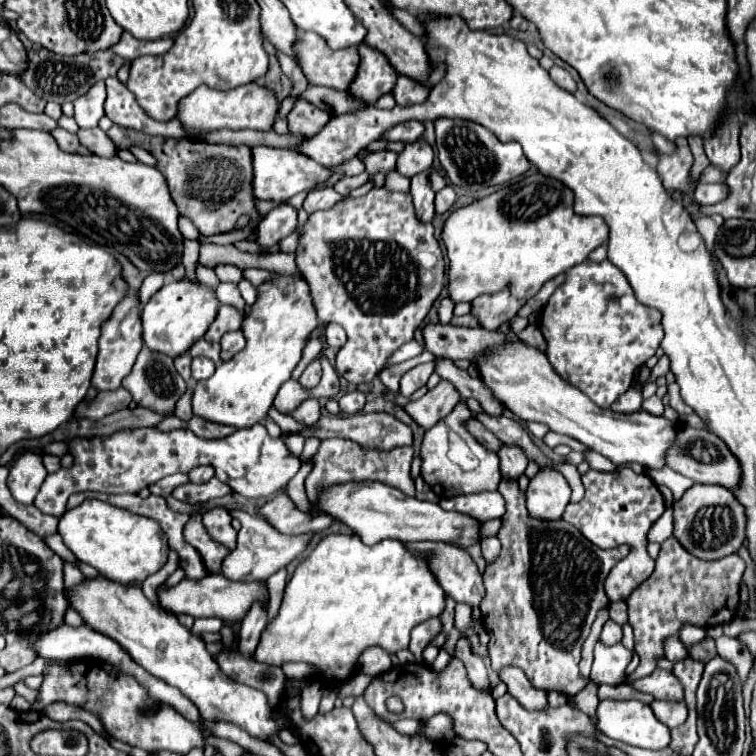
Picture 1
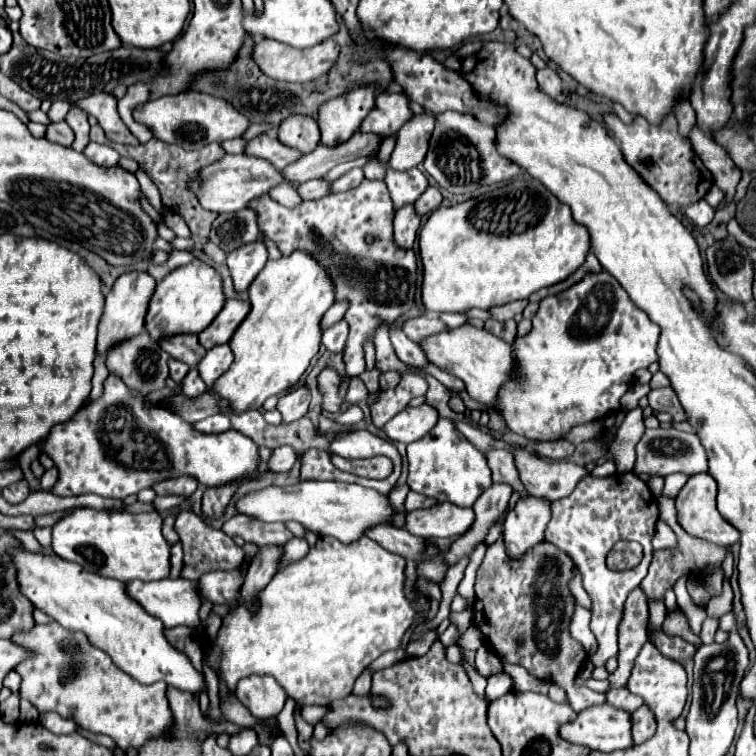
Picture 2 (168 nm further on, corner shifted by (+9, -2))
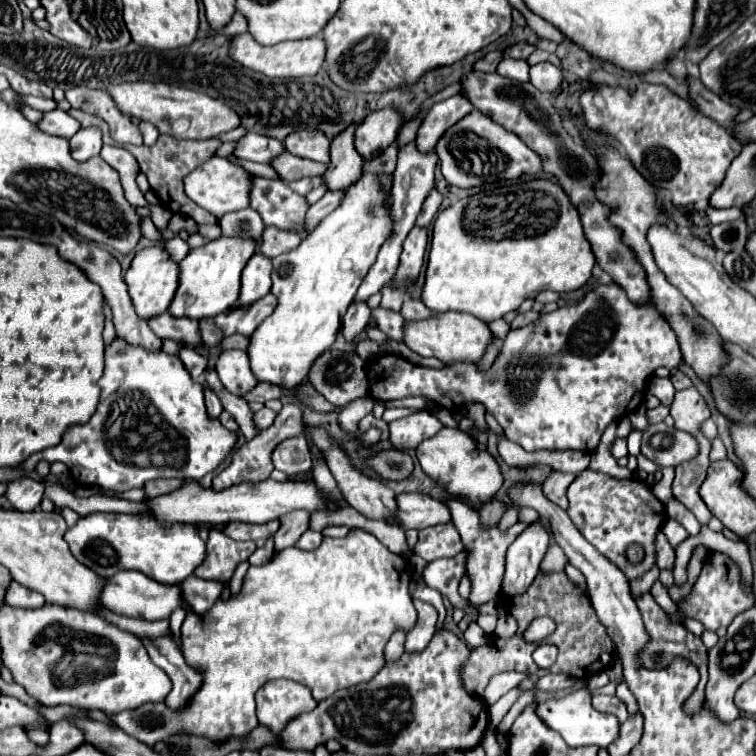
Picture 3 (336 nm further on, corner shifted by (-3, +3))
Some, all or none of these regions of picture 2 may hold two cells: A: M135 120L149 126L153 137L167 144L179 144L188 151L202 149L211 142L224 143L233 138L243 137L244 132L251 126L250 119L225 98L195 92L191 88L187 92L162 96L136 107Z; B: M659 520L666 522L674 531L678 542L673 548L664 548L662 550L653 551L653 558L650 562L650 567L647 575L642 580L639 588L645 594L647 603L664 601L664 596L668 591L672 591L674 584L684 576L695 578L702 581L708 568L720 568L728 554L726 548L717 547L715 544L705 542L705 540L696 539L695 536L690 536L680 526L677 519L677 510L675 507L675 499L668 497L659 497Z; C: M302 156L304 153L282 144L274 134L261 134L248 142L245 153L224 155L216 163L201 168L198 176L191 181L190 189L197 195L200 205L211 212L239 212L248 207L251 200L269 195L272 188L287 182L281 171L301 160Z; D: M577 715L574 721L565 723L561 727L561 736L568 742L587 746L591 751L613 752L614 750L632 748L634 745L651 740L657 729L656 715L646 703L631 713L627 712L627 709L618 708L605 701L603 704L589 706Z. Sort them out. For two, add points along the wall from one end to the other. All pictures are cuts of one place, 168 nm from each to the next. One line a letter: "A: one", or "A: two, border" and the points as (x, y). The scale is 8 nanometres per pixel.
A: one
B: one
C: two, border (245, 153), (267, 159), (280, 171)
D: two, border (632, 713), (631, 734), (634, 744)

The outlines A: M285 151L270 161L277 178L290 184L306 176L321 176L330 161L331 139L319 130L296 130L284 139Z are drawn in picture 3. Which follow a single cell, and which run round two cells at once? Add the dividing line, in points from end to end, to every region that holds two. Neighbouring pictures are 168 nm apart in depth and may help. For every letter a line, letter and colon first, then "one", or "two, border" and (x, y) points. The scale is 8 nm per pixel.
A: two, border (285, 151), (288, 150), (301, 158), (309, 158), (313, 161), (327, 164)

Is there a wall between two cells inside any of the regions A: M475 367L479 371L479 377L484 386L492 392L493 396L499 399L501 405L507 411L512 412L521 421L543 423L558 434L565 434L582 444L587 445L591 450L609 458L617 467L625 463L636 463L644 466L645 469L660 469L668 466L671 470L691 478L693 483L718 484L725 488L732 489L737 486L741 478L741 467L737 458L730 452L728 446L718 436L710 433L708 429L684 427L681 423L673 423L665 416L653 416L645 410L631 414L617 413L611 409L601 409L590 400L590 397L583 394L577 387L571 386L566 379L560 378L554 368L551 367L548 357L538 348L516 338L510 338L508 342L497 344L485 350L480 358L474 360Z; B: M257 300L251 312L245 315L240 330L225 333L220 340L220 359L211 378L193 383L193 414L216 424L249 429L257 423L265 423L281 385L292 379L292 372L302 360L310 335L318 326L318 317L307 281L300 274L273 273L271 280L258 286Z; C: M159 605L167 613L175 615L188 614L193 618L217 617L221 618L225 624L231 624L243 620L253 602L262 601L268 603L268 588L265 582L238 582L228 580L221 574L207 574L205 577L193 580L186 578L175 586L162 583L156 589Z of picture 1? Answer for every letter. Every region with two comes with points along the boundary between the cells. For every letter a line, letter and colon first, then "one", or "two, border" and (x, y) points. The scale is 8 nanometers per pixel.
A: two, border (683, 426), (675, 434), (673, 443), (664, 455), (665, 465)
B: two, border (240, 329), (245, 344), (230, 359), (222, 361)
C: one

